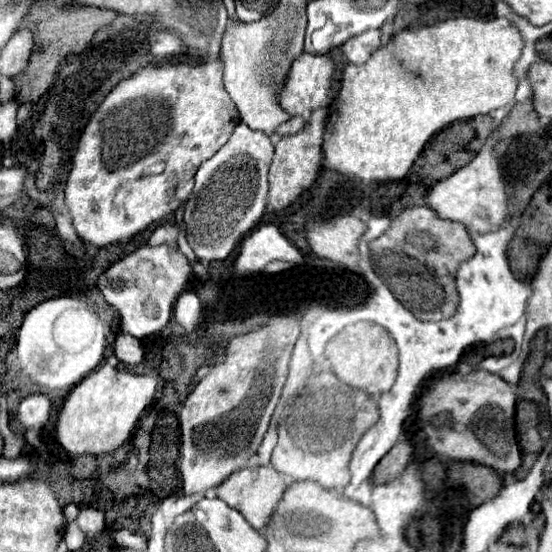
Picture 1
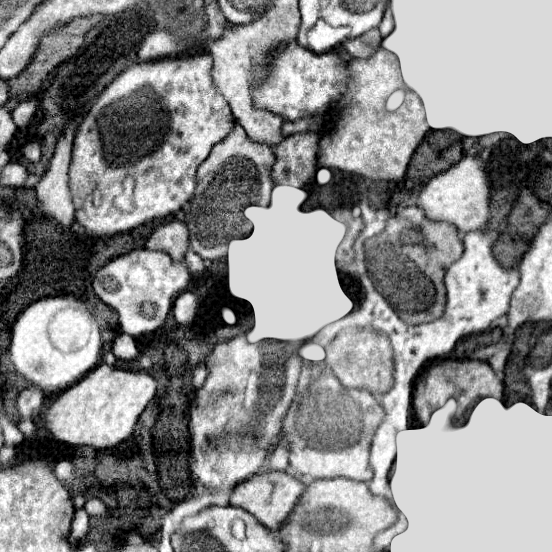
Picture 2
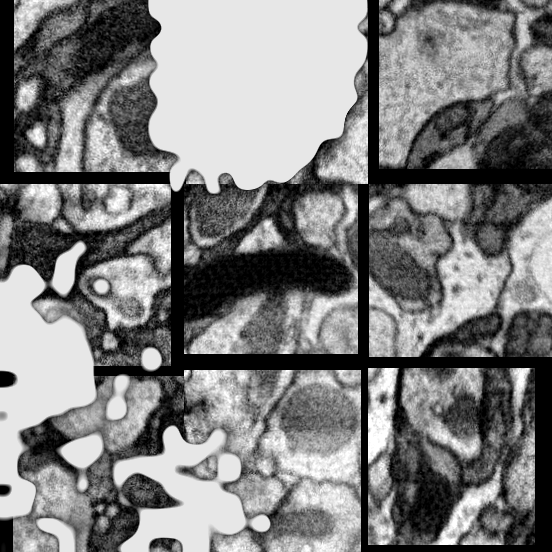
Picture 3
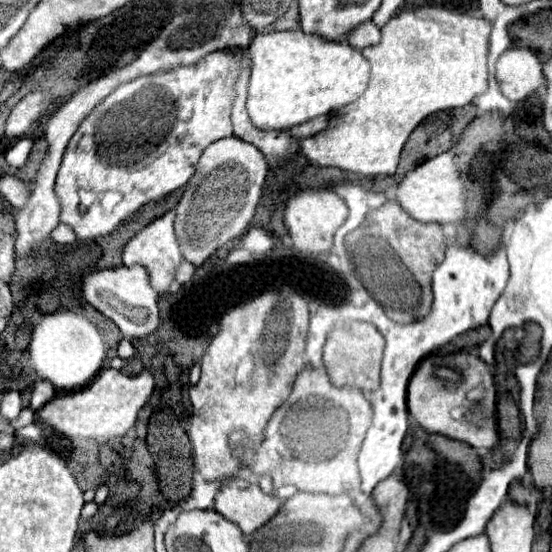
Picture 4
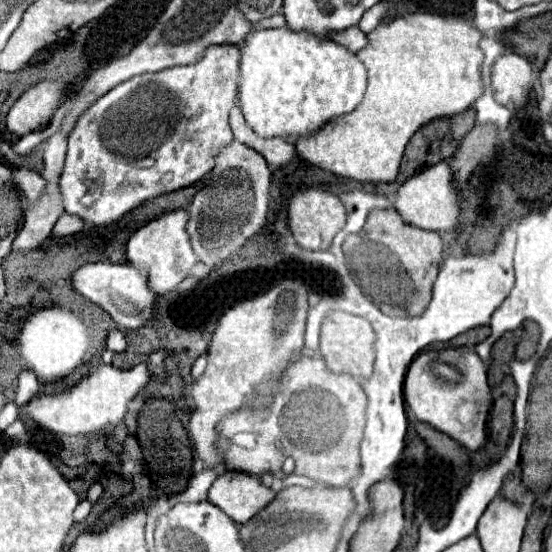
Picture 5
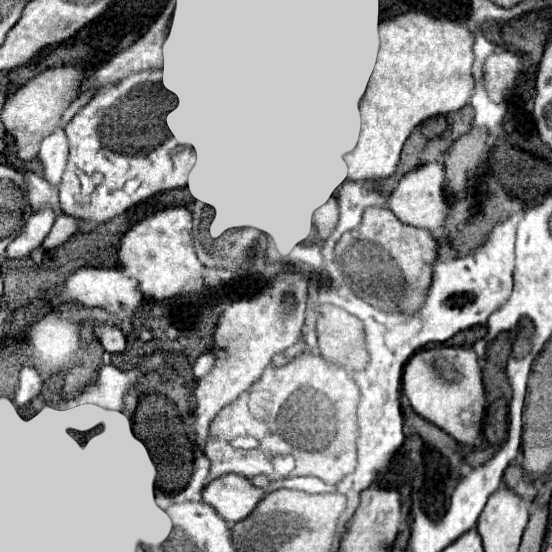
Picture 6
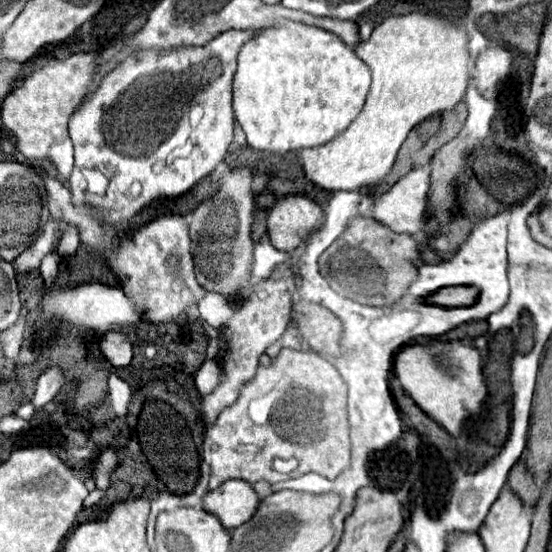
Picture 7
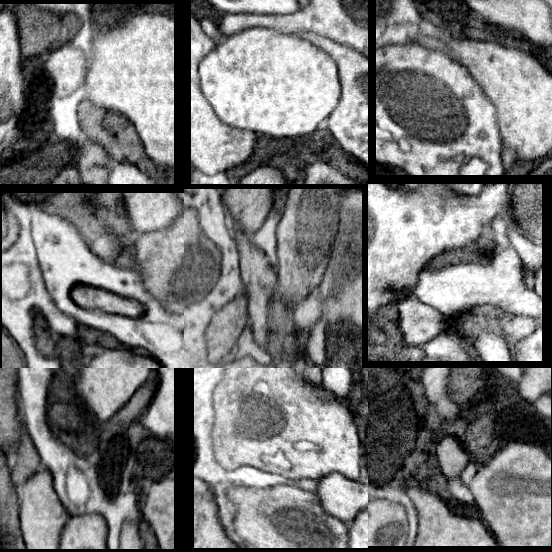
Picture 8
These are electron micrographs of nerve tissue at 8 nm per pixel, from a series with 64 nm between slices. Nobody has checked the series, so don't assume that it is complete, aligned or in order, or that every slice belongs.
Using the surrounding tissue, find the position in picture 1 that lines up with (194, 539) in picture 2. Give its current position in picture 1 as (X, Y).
(178, 532)

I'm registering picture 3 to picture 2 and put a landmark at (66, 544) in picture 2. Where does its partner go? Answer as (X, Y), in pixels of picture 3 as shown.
(86, 551)

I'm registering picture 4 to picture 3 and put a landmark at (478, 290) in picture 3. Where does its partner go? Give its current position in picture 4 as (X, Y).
(475, 300)

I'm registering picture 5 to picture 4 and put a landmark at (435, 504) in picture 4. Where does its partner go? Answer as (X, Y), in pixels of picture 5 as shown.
(432, 505)

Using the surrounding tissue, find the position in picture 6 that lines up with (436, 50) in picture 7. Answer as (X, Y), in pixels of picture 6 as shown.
(432, 51)

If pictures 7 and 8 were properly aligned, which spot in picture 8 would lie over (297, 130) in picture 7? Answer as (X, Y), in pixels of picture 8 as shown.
(265, 117)

